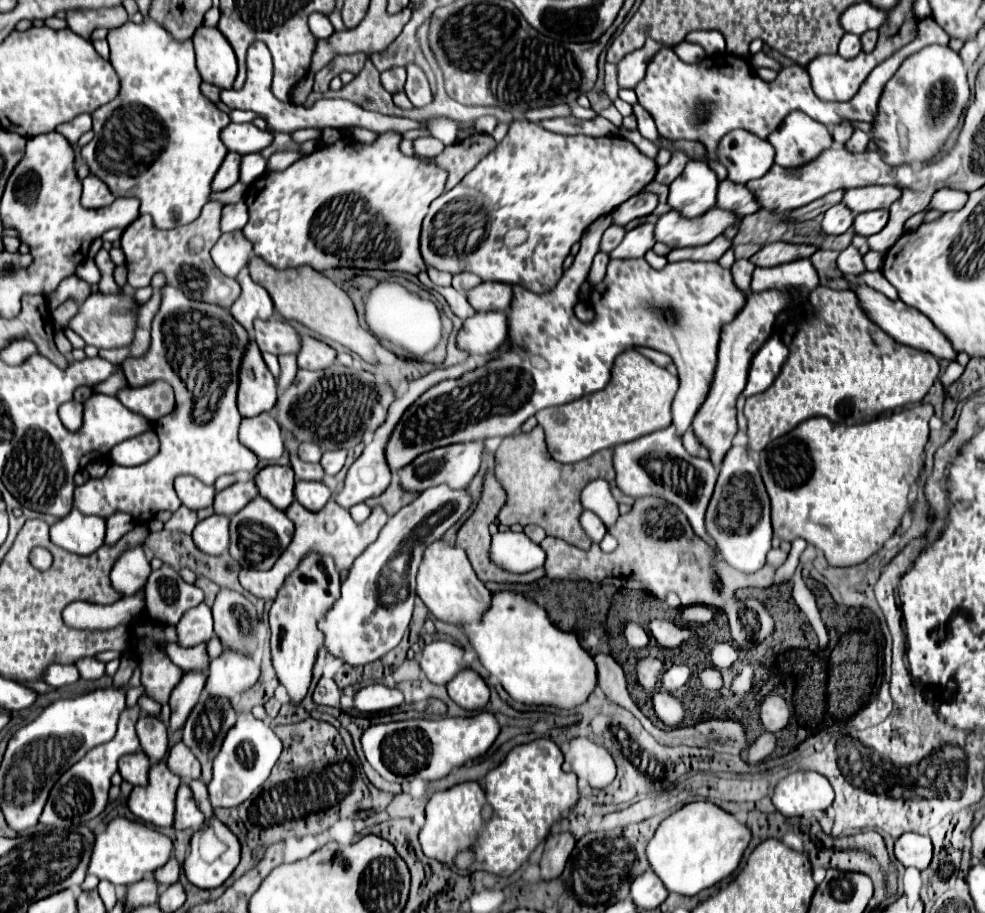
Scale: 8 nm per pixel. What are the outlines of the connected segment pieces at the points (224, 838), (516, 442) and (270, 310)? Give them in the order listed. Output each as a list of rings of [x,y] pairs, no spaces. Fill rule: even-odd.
[[[188,782],[188,786],[194,792],[198,808],[208,816],[208,822],[204,822],[204,828],[200,828],[192,836],[190,856],[184,860],[184,874],[198,888],[218,888],[234,872],[234,868],[240,862],[240,842],[236,840],[236,836],[224,824],[220,824],[220,820],[214,818],[212,806],[208,804],[206,784],[204,782]]]
[[[536,426],[532,432],[526,434],[526,448],[524,448],[524,436],[510,436],[502,440],[496,452],[496,478],[502,482],[504,490],[508,492],[508,504],[500,510],[502,524],[506,526],[538,524],[546,530],[548,536],[562,538],[572,546],[588,550],[592,546],[592,540],[580,526],[580,514],[584,510],[580,504],[580,492],[588,482],[596,478],[614,480],[616,472],[612,464],[612,450],[598,452],[596,456],[580,464],[560,464],[552,460],[548,446],[544,442],[544,430]],[[568,494],[572,496],[572,500]],[[554,500],[558,500],[560,504],[556,512],[550,512],[550,506]]]
[[[250,274],[238,276],[238,282],[240,282],[242,292],[240,292],[238,300],[232,304],[230,312],[252,334],[252,322],[256,318],[268,320],[274,314],[274,304],[270,300],[268,292],[260,284],[256,284],[250,278]]]

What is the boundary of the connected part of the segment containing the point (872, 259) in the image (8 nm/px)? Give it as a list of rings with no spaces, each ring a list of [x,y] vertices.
[[[872,250],[862,256],[862,262],[864,262],[866,270],[880,270],[883,260],[884,254]]]

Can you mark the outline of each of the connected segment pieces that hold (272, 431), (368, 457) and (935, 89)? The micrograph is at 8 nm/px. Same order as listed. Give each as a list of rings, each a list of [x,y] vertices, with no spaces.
[[[270,414],[256,416],[256,420],[242,420],[240,442],[250,448],[260,460],[278,460],[284,454],[280,424]]]
[[[388,416],[374,432],[374,440],[366,444],[362,456],[350,466],[344,488],[334,496],[342,508],[352,508],[372,496],[380,496],[388,488],[392,474],[384,464],[384,440],[388,440],[388,432],[392,432],[394,424],[396,416]]]
[[[926,46],[912,54],[888,80],[880,98],[880,112],[874,120],[872,140],[886,152],[886,162],[892,166],[922,164],[938,154],[950,132],[958,126],[968,98],[966,66],[960,54],[950,46]]]

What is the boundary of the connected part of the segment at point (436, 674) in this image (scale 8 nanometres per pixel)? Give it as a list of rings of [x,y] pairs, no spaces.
[[[432,642],[424,646],[420,656],[420,668],[434,684],[448,684],[456,672],[464,668],[462,648],[450,642]]]

